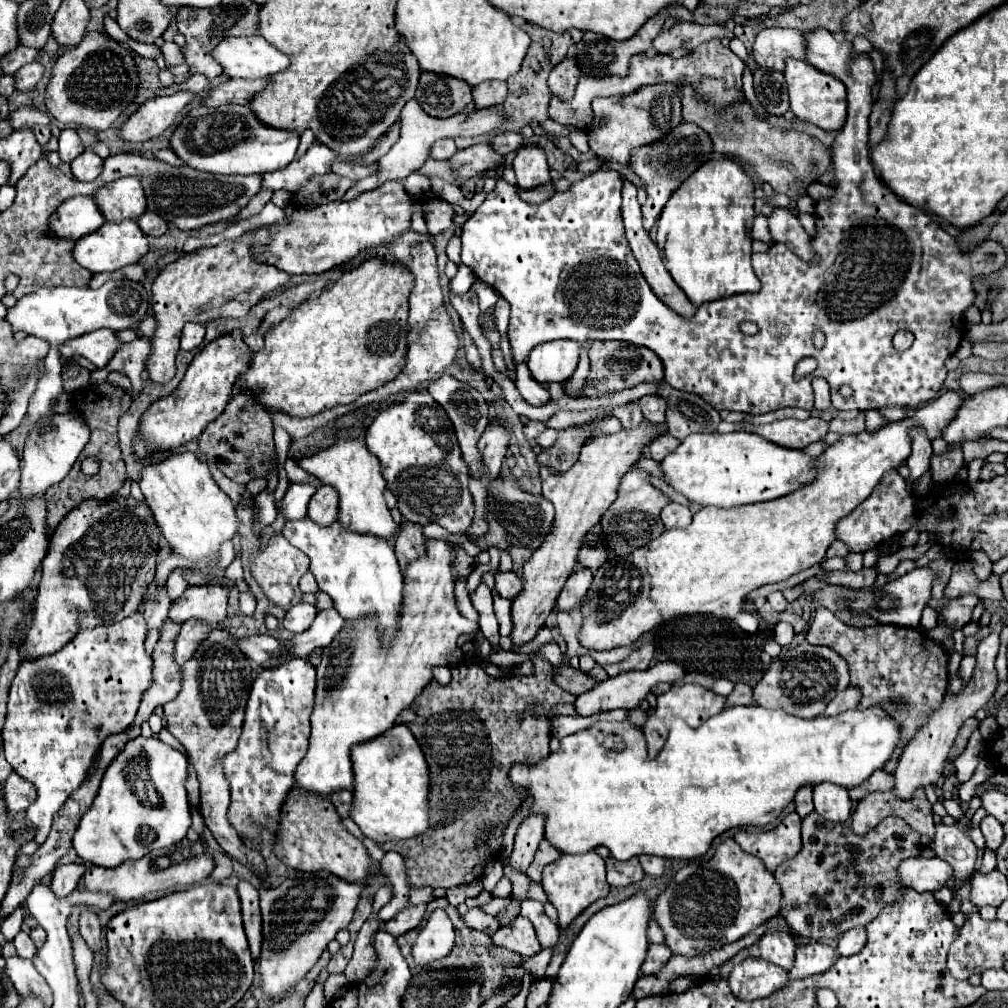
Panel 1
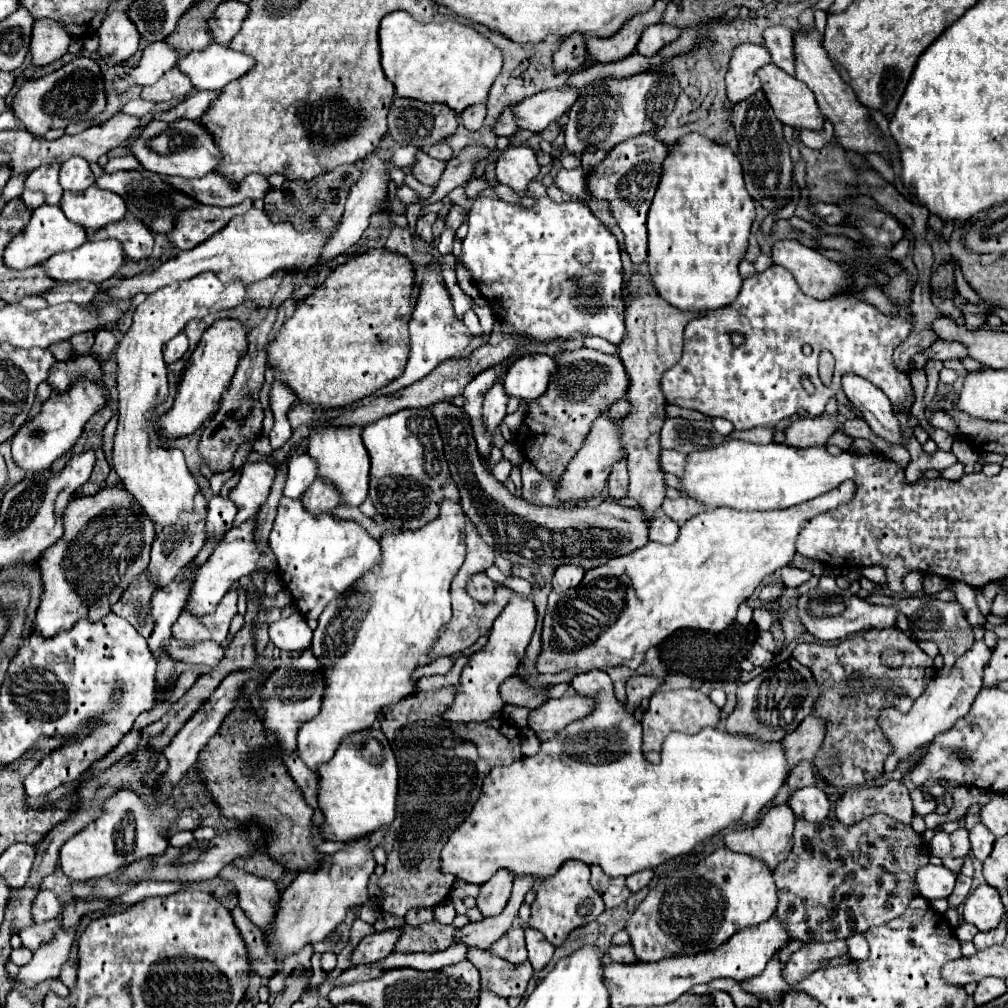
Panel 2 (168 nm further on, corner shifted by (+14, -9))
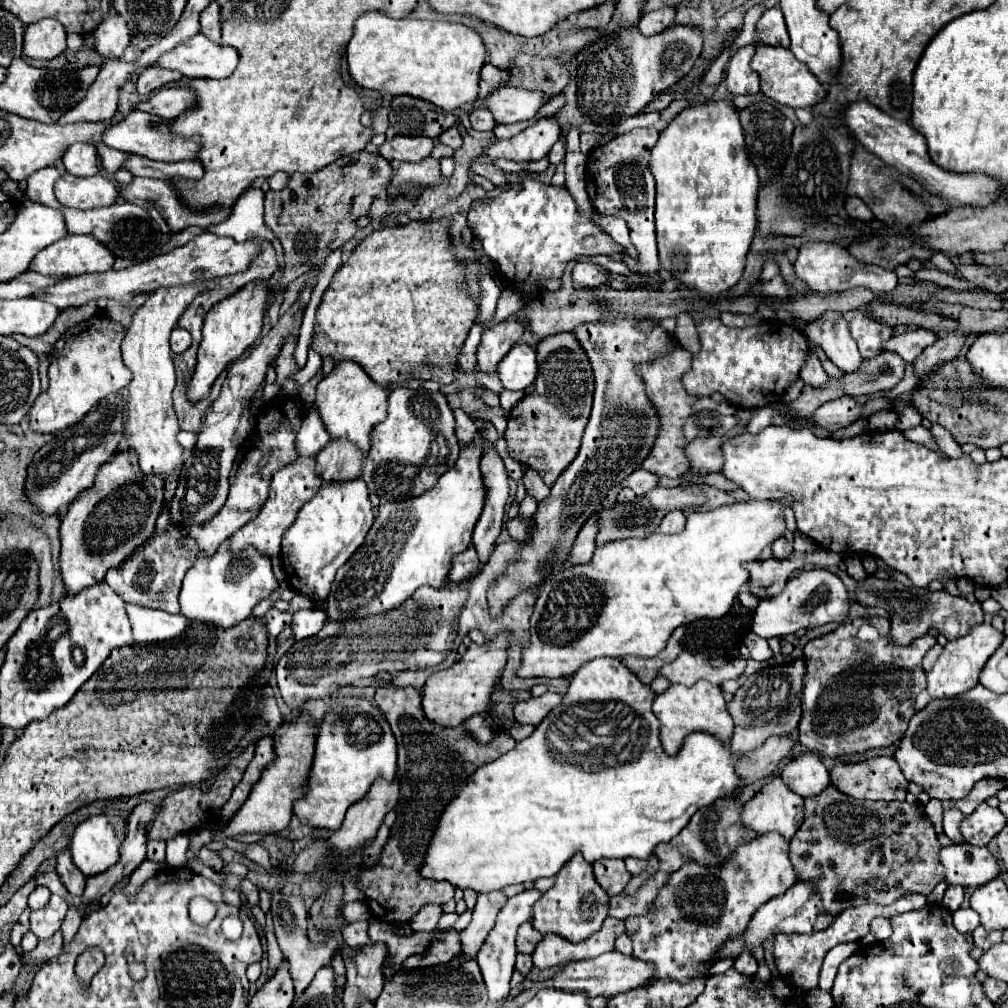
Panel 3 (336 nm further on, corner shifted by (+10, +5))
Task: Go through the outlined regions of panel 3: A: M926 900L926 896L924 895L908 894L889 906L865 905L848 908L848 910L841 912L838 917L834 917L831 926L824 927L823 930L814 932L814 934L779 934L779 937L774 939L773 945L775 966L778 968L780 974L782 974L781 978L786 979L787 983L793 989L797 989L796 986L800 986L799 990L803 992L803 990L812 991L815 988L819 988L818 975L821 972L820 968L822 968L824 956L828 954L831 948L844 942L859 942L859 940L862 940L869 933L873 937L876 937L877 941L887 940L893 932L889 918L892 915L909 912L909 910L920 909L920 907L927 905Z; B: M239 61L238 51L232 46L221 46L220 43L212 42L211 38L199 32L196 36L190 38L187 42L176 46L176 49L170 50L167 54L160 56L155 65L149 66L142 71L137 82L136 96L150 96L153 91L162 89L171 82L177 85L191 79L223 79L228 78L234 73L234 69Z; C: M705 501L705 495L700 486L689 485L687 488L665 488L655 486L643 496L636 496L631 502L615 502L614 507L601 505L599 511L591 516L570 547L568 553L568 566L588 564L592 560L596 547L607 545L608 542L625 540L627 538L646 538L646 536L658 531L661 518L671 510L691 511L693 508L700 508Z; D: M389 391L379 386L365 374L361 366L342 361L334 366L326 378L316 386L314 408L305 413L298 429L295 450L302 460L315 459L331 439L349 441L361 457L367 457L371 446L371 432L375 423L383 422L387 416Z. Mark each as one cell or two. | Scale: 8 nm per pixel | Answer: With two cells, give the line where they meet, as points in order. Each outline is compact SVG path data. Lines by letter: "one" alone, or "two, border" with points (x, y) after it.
A: two, border (888, 919), (882, 916), (876, 917), (868, 925), (869, 932)
B: two, border (155, 65), (175, 69), (184, 79)
C: two, border (596, 514), (594, 539), (596, 546)
D: two, border (313, 408), (316, 410), (324, 431), (331, 438)

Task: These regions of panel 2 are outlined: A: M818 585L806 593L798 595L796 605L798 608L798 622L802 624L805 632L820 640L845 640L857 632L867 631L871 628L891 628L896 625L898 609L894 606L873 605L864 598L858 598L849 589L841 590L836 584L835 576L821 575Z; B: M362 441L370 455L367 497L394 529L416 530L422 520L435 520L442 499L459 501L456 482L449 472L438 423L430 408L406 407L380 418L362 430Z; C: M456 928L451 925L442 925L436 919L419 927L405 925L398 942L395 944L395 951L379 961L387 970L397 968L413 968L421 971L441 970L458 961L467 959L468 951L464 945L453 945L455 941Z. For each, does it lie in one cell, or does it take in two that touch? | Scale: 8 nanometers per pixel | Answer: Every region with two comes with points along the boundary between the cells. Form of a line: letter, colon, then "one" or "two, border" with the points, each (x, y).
A: one
B: one
C: two, border (452, 945), (433, 952), (395, 951)

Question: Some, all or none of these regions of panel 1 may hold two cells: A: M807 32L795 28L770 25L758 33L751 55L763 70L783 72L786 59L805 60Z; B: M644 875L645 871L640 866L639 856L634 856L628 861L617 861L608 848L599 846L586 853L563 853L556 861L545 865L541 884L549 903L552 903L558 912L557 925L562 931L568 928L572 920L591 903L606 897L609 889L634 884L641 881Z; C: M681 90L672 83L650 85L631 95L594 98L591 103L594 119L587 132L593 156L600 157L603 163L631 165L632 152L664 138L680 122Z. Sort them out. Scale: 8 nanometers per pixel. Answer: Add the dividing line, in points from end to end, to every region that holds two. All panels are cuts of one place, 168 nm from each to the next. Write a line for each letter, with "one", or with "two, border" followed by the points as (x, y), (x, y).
A: one
B: two, border (593, 851), (603, 860), (606, 881), (611, 887)
C: one

